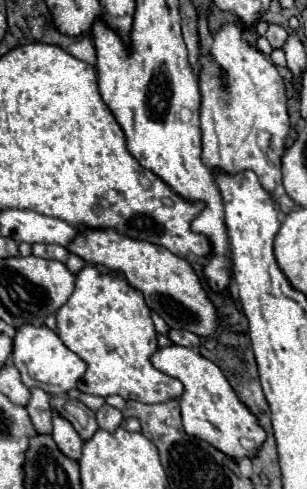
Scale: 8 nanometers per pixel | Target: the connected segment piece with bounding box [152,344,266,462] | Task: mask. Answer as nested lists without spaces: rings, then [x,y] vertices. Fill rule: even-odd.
[[[168,346],[160,348],[152,356],[152,364],[168,374],[178,378],[184,384],[184,394],[180,398],[182,408],[182,422],[188,436],[196,436],[208,444],[212,444],[216,450],[224,452],[232,460],[242,458],[254,458],[260,450],[260,446],[266,440],[264,428],[258,424],[258,418],[250,412],[250,408],[236,396],[228,380],[224,378],[222,370],[206,360],[202,354],[198,354],[192,348],[184,346]]]

